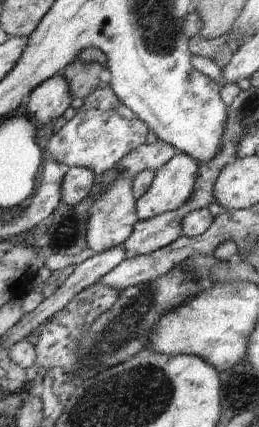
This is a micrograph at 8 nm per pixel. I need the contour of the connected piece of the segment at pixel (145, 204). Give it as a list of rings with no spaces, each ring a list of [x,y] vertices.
[[[177,152],[154,171],[149,188],[134,199],[138,220],[147,220],[183,206],[192,194],[197,165],[190,156]]]

